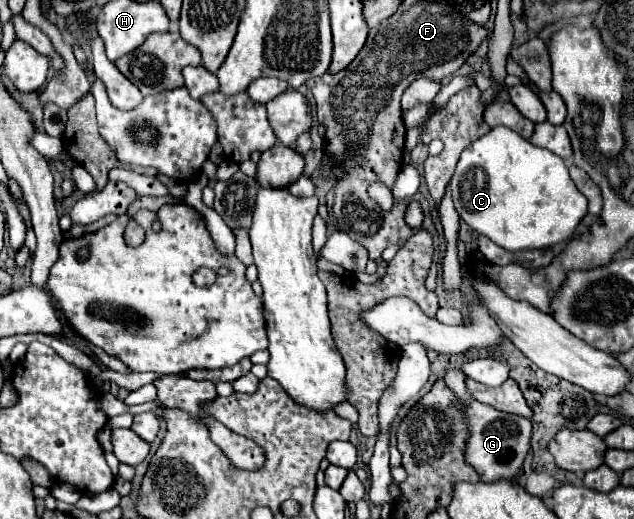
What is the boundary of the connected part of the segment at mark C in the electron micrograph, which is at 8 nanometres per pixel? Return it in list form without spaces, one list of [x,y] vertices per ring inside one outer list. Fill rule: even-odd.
[[[509,127],[491,129],[487,135],[471,143],[461,153],[449,185],[453,193],[455,211],[459,213],[459,217],[473,231],[489,237],[505,251],[545,249],[545,247],[551,249],[557,243],[573,239],[581,219],[587,215],[585,197],[581,195],[581,191],[577,191],[577,187],[573,187],[565,161],[547,149],[531,145],[527,139],[523,139]]]

